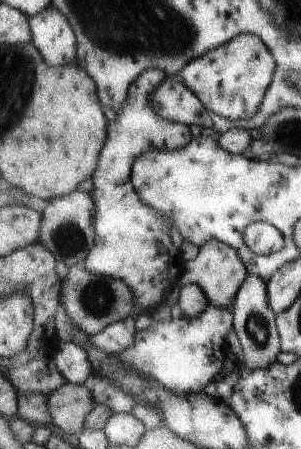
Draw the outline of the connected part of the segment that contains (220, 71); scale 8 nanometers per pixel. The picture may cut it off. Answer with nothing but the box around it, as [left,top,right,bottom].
[177,34,275,120]

